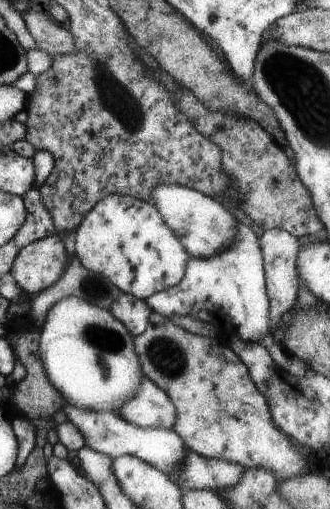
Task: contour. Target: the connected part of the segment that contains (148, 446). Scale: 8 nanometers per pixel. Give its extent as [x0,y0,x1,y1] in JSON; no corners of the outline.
[62,404,186,479]

